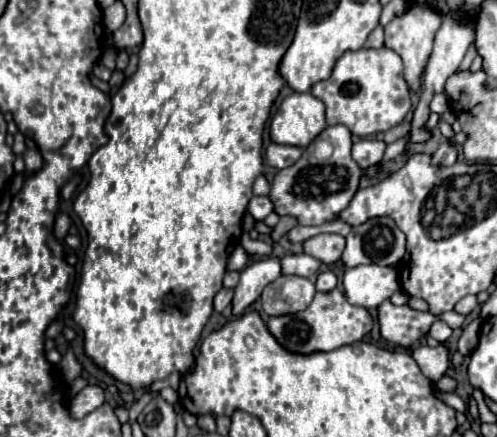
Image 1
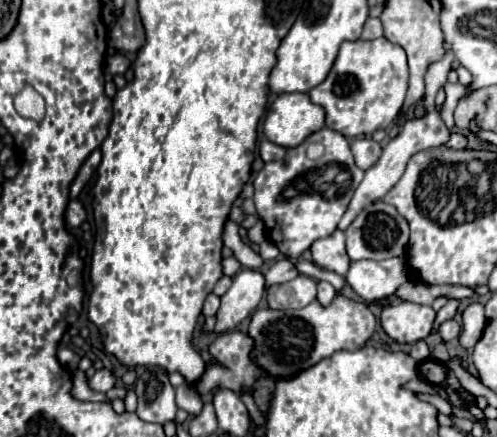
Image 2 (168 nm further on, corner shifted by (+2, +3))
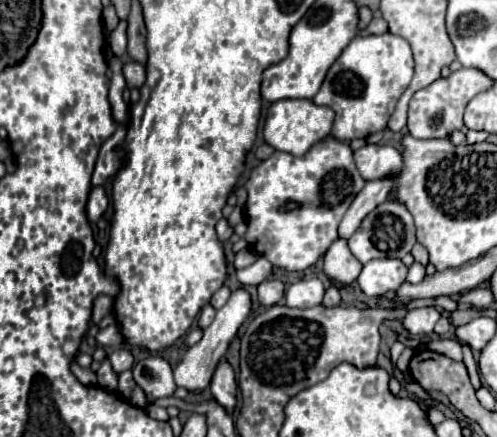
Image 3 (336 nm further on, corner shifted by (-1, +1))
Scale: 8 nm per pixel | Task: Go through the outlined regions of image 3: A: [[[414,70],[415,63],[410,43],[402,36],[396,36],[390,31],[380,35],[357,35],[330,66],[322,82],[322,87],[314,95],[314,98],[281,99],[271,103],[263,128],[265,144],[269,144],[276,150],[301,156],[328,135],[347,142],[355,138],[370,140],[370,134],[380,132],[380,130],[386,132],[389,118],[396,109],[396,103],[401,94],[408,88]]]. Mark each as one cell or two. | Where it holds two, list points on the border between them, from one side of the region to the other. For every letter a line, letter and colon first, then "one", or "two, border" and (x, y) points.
A: two, border (311, 98), (317, 104), (327, 105), (334, 114), (330, 128), (331, 134)

